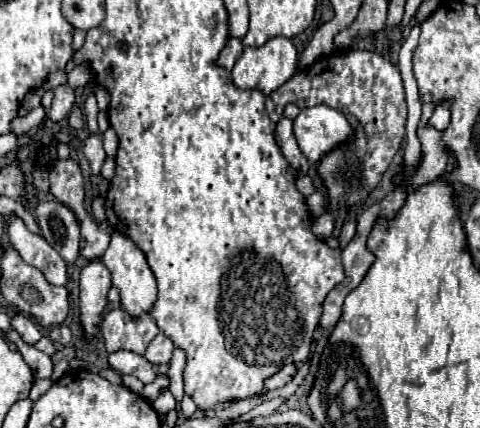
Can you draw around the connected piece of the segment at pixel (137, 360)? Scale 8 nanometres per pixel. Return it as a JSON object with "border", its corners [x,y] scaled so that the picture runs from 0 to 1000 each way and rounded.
{"border":[[[244,820],[227,829],[227,853],[248,867],[248,871],[269,871],[281,876],[285,886],[294,886],[298,895],[315,895],[323,890],[327,871],[323,857],[294,829],[273,825],[273,820]]]}

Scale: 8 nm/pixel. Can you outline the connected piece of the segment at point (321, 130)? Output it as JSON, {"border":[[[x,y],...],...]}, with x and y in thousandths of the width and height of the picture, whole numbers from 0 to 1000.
{"border":[[[681,245],[635,250],[610,278],[610,311],[627,357],[644,376],[665,376],[681,353],[723,329],[735,301],[715,264]]]}

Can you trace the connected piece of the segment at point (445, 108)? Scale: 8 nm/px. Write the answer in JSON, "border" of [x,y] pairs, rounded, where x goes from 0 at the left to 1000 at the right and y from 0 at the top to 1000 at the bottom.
{"border":[[[915,236],[902,255],[902,269],[894,273],[890,292],[910,306],[923,306],[923,301],[931,301],[935,283],[940,283],[940,236]]]}

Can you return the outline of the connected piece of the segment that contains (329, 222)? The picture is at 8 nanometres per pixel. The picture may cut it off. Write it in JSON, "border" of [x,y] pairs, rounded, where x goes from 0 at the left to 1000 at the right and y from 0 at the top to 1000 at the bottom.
{"border":[[[673,498],[669,507],[660,507],[660,512],[656,512],[656,526],[648,530],[648,540],[652,540],[660,554],[681,558],[681,554],[690,549],[690,540],[694,540],[694,507],[690,507],[690,498]]]}

